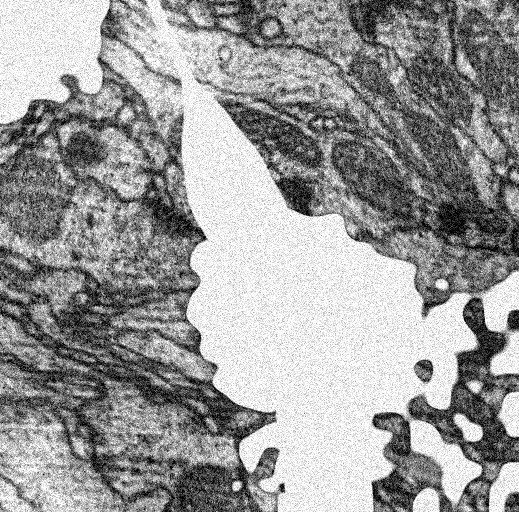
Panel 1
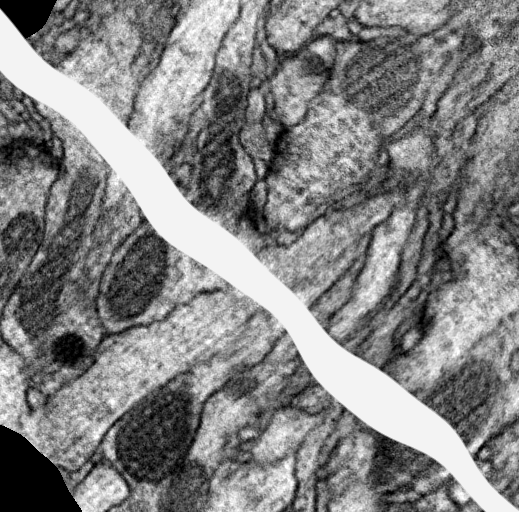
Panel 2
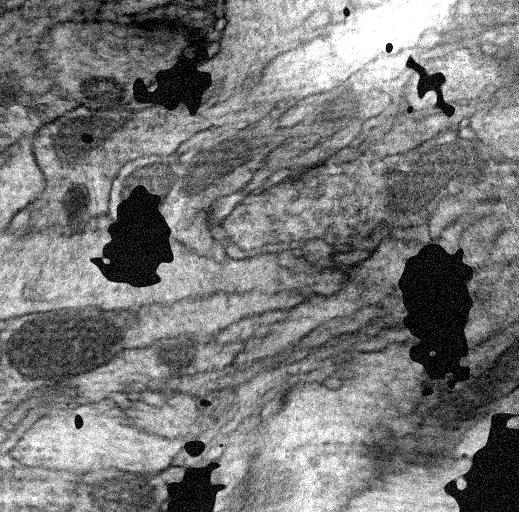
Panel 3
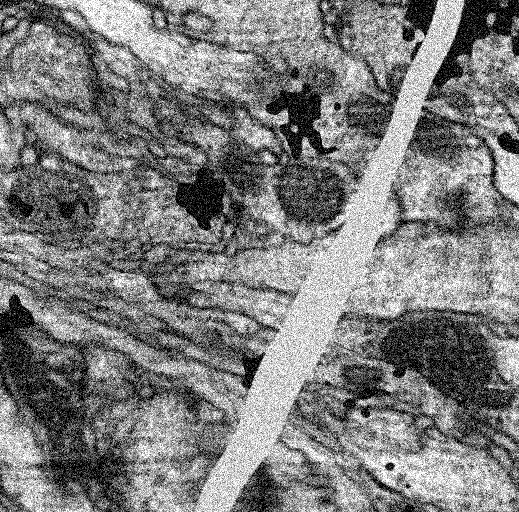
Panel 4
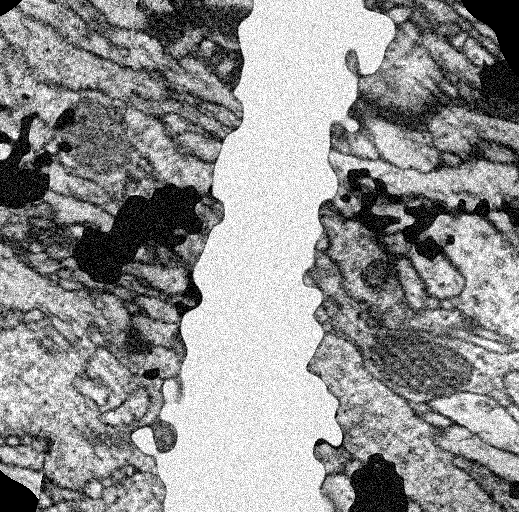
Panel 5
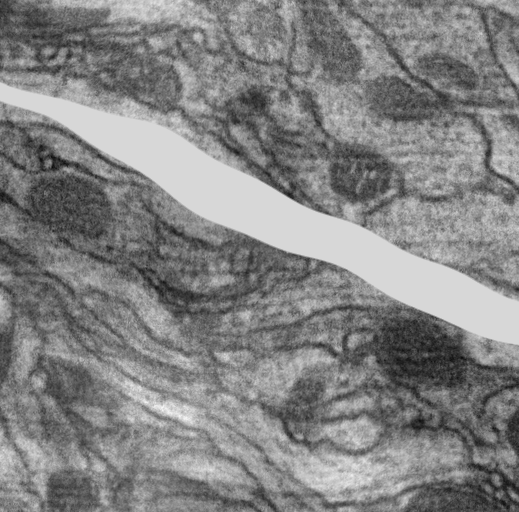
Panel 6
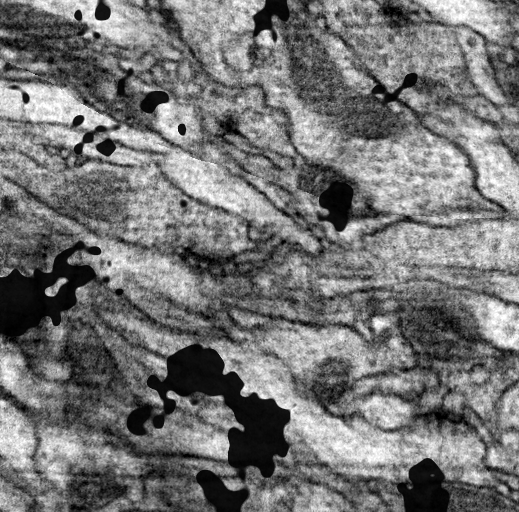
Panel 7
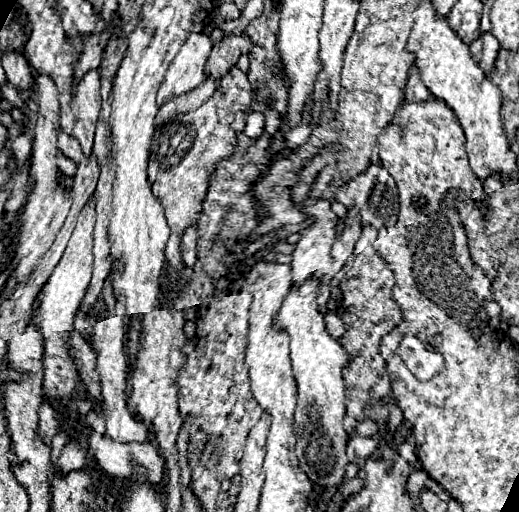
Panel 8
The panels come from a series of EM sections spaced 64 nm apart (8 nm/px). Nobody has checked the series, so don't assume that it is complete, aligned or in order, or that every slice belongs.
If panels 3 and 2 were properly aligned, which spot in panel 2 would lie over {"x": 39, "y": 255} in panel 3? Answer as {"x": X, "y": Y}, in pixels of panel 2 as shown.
{"x": 73, "y": 397}

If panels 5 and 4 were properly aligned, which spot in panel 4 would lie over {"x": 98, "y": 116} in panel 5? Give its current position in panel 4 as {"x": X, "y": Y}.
{"x": 39, "y": 216}

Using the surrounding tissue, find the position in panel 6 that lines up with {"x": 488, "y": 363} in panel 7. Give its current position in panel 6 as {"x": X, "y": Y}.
{"x": 467, "y": 376}

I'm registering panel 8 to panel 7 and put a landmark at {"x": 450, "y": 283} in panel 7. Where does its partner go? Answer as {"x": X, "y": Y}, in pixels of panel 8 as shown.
{"x": 320, "y": 92}

